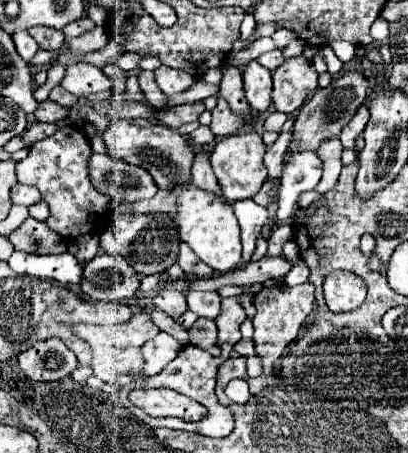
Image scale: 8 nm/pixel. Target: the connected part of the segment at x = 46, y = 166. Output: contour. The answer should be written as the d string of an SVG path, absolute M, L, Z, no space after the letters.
M72 124L60 126L52 136L36 142L24 160L16 164L16 176L20 184L36 186L42 200L50 208L48 228L66 240L74 240L80 234L98 232L102 222L106 222L106 212L110 212L110 198L96 192L88 176L88 158L92 156L90 142L84 132Z

